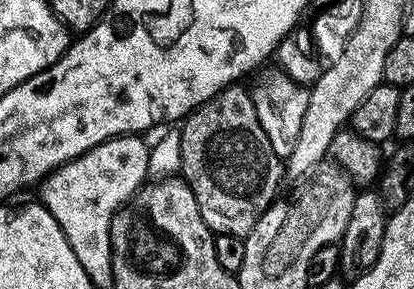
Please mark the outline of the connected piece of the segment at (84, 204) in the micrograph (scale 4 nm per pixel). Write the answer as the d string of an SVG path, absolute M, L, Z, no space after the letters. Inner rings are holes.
M138 133L117 135L115 139L104 141L70 159L61 167L55 167L41 180L40 202L48 208L52 217L56 217L60 229L64 229L75 249L109 244L112 217L147 182L151 144L142 139L145 138Z

